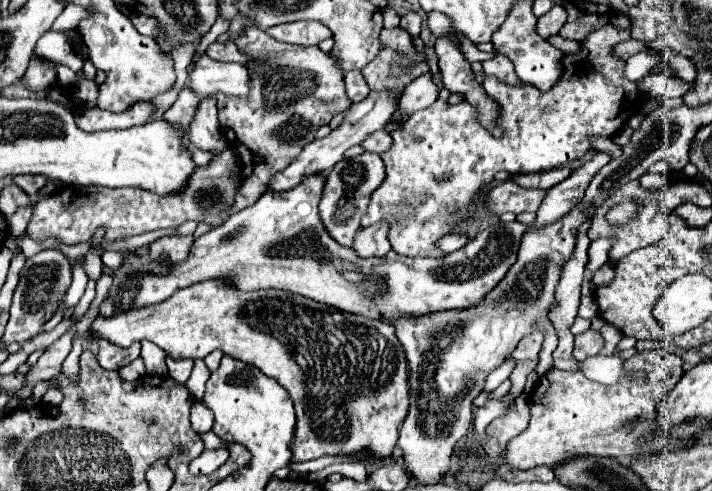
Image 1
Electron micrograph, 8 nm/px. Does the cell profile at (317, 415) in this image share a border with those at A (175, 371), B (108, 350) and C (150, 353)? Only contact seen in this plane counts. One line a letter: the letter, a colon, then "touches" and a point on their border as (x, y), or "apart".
A: touches (180, 358)
B: touches (116, 344)
C: touches (156, 345)

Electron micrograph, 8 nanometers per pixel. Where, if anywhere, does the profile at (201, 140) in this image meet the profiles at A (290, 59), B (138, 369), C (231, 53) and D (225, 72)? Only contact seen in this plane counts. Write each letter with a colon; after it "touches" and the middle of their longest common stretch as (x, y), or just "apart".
A: touches (219, 123)
B: apart
C: apart
D: touches (208, 95)

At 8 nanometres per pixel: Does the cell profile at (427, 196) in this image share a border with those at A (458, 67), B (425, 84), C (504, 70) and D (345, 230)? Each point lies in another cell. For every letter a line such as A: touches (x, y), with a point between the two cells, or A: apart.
A: touches (497, 117)
B: touches (422, 108)
C: touches (503, 81)
D: touches (374, 190)

